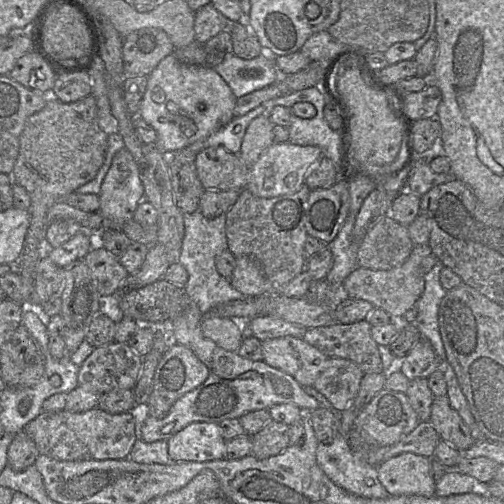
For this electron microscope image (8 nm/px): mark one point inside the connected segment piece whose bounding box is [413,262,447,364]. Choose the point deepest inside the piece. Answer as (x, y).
(427, 322)

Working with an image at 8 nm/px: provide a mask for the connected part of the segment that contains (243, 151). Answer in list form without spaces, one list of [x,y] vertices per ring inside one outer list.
[[[262,114],[250,122],[239,151],[241,160],[247,166],[255,164],[261,154],[274,143],[274,126],[267,114]]]

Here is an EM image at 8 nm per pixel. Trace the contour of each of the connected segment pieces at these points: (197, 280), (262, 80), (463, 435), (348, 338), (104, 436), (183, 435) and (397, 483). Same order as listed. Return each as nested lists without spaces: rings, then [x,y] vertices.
[[[199,209],[193,213],[184,214],[184,237],[178,262],[188,273],[188,280],[184,285],[187,296],[198,306],[202,314],[218,304],[246,298],[216,269],[216,256],[228,249],[225,222],[226,214],[211,219],[203,216]]]
[[[264,50],[253,59],[243,59],[233,53],[213,68],[237,98],[272,85],[288,75],[278,69],[274,57]]]
[[[446,396],[434,398],[429,422],[442,440],[460,452],[464,452],[475,442],[469,427],[451,406]]]
[[[367,320],[342,324],[333,322],[327,326],[307,328],[303,339],[316,347],[329,358],[343,358],[353,361],[364,374],[384,372],[378,344],[371,336],[371,324]]]
[[[98,407],[84,412],[42,411],[23,431],[34,441],[39,454],[62,461],[125,459],[137,440],[135,417],[140,407],[110,414]]]
[[[193,422],[171,436],[168,454],[173,462],[223,459],[227,441],[219,423]]]
[[[406,452],[376,467],[378,479],[390,496],[435,495],[436,482],[431,476],[428,457]]]

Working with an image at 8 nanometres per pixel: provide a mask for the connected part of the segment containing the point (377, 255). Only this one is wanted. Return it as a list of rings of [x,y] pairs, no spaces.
[[[387,214],[358,243],[357,264],[372,270],[390,270],[402,265],[413,248],[407,227]]]

